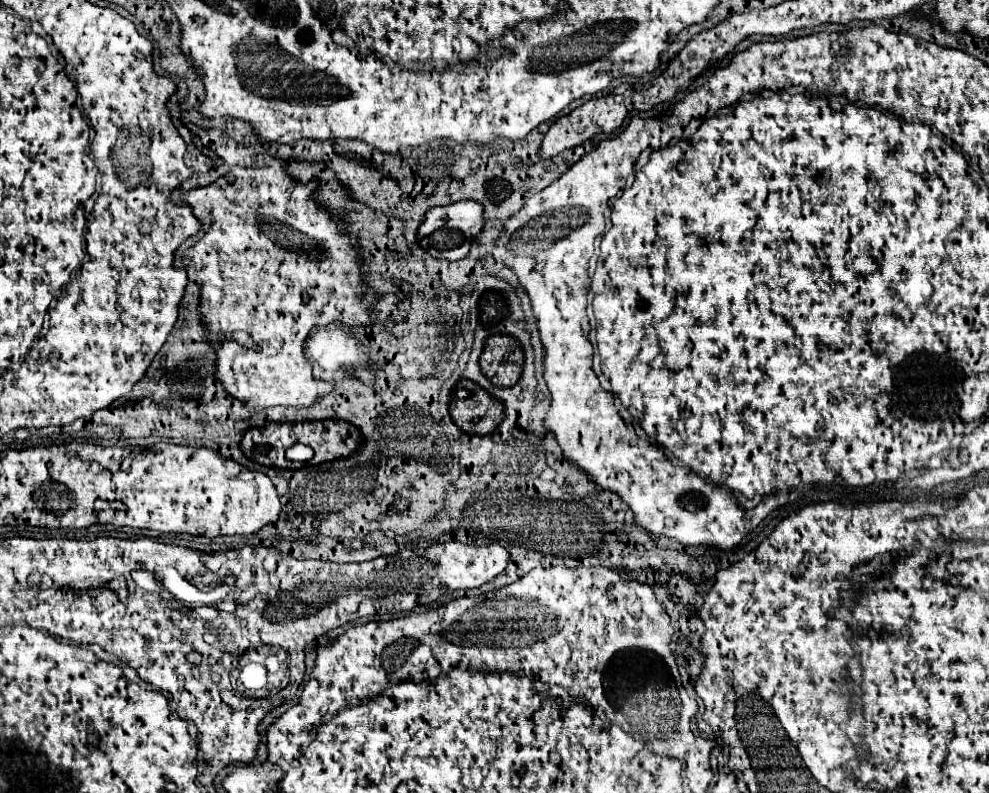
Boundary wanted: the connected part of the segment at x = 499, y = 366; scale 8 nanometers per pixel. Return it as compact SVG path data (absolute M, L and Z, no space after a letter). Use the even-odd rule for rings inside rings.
M491 335L481 355L481 367L499 387L513 387L523 373L523 347L511 335Z

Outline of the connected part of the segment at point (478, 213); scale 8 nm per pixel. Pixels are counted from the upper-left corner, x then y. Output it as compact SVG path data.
M459 201L445 207L433 207L427 211L425 221L419 227L419 245L431 257L457 261L467 257L471 241L475 241L481 229L483 229L483 205L479 205L477 201Z

